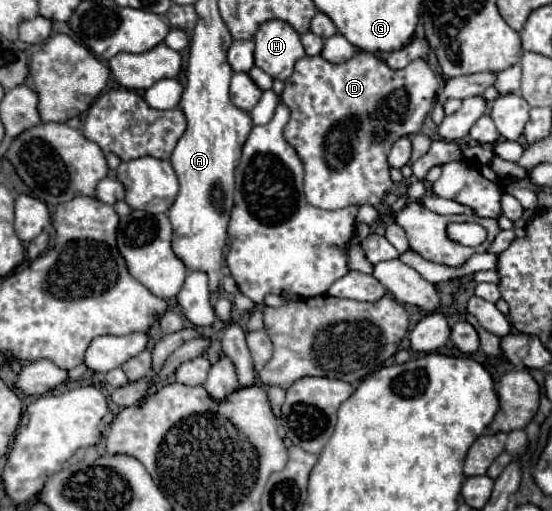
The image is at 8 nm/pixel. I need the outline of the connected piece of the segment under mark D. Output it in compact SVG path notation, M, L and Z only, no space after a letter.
M357 52L351 60L343 62L343 64L331 64L327 62L323 56L305 56L301 58L297 64L295 64L295 70L291 74L291 78L287 78L285 82L285 90L281 94L281 102L291 110L291 118L283 130L285 134L285 140L297 150L299 158L303 160L303 166L305 166L305 198L311 206L315 208L323 208L323 210L337 210L337 208L345 208L345 206L363 206L363 204L371 204L371 206L377 206L381 204L383 196L391 190L393 186L393 180L389 178L389 162L387 162L387 154L391 150L391 146L403 138L403 136L411 136L415 132L421 130L427 114L431 112L433 104L435 104L435 94L437 94L437 78L435 74L431 72L429 64L425 60L413 60L409 66L405 66L403 70L391 70L381 58L377 58L375 54L371 52Z

